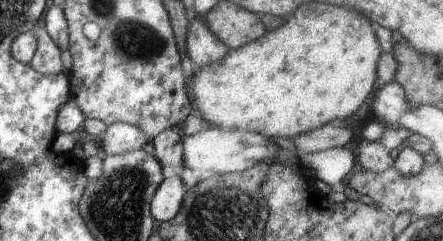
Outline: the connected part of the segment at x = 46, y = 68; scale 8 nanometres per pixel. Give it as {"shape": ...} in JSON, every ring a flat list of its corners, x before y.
{"shape":[[36,26,32,32,36,37,36,51,30,60,30,67,40,74,59,74,62,65,57,45,44,28]]}

